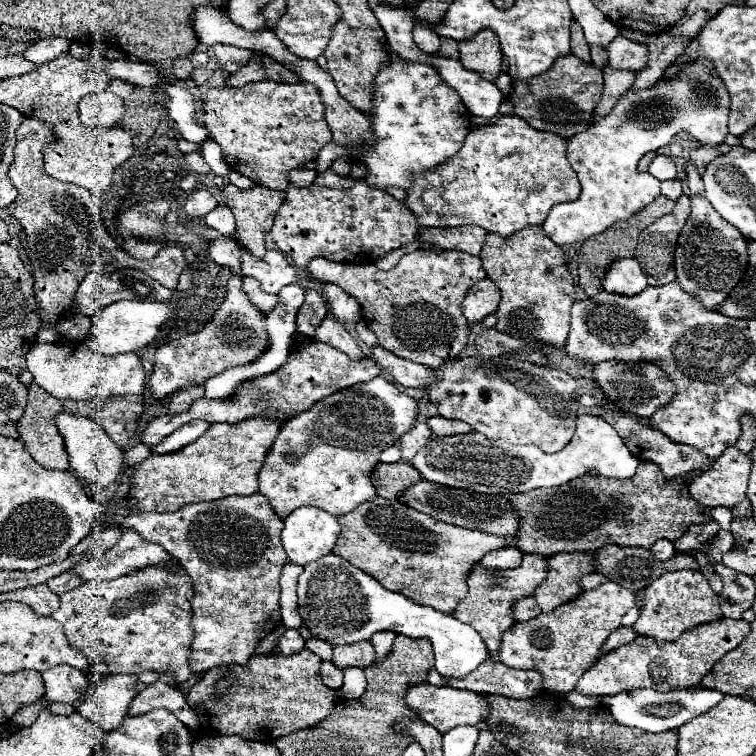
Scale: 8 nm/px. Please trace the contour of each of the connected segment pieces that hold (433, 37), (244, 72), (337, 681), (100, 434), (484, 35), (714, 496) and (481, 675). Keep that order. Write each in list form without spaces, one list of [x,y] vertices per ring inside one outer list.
[[[415,22],[415,26],[413,26],[413,40],[427,54],[435,54],[439,50],[439,34],[427,24]]]
[[[255,54],[251,58],[249,64],[245,64],[245,68],[241,68],[239,72],[231,74],[227,78],[229,86],[245,86],[245,84],[253,84],[253,82],[261,82],[261,80],[273,80],[273,82],[287,82],[287,84],[297,84],[301,82],[291,70],[287,70],[285,66],[281,66],[279,62],[275,62],[269,56],[263,54]]]
[[[333,662],[321,664],[321,678],[323,678],[323,684],[333,690],[339,690],[343,684],[343,672]]]
[[[59,414],[57,426],[61,436],[65,438],[65,450],[69,454],[71,470],[87,482],[99,484],[99,486],[113,486],[121,474],[123,464],[123,450],[105,434],[101,426],[97,426],[91,418],[77,416],[77,414]]]
[[[481,30],[475,38],[459,42],[461,64],[479,74],[481,78],[495,82],[501,72],[503,54],[499,48],[499,40],[491,30]]]
[[[731,446],[717,460],[713,460],[711,468],[693,480],[689,492],[705,506],[733,508],[745,498],[749,468],[751,458]]]
[[[485,660],[485,664],[481,664],[463,680],[447,678],[447,686],[483,694],[501,694],[507,698],[533,698],[543,690],[539,672],[515,670],[493,660]]]

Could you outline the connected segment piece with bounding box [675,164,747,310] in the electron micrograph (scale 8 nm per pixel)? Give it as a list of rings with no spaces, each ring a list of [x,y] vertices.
[[[685,164],[685,170],[689,180],[691,214],[679,234],[675,250],[677,280],[681,288],[697,296],[705,304],[705,308],[715,310],[717,304],[721,304],[729,296],[729,292],[737,286],[747,268],[747,240],[741,236],[741,232],[737,232],[737,228],[733,228],[733,224],[723,220],[715,212],[715,208],[711,208],[709,200],[705,198],[699,170],[693,164]]]

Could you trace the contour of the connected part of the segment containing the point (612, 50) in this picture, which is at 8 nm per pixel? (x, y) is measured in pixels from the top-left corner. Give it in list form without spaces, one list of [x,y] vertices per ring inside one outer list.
[[[621,34],[607,46],[607,52],[609,52],[609,68],[615,68],[615,70],[629,70],[637,74],[649,62],[647,46],[631,42]]]

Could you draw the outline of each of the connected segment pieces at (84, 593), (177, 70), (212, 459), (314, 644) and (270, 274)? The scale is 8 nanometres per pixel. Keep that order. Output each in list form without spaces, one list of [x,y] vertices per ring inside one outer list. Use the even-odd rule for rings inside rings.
[[[149,566],[117,580],[93,580],[65,592],[53,618],[63,624],[71,648],[81,650],[91,662],[107,662],[111,674],[159,670],[173,672],[179,682],[185,682],[191,676],[192,598],[192,581],[185,570],[175,568],[173,572],[173,568]]]
[[[177,58],[175,64],[173,64],[173,76],[175,76],[177,80],[187,80],[191,74],[193,74],[191,62],[185,60],[185,58]]]
[[[249,418],[237,424],[211,424],[193,444],[165,456],[149,456],[131,476],[129,494],[135,498],[131,512],[173,512],[189,502],[219,500],[231,494],[255,494],[257,472],[279,432],[279,422]]]
[[[311,638],[311,640],[305,642],[305,646],[309,650],[313,650],[317,656],[321,656],[321,660],[331,660],[331,656],[333,656],[333,646],[331,644],[325,644],[325,640]]]
[[[243,250],[241,272],[243,276],[257,278],[261,282],[261,290],[267,294],[279,294],[283,286],[299,280],[299,270],[279,250],[267,250],[263,258]]]

